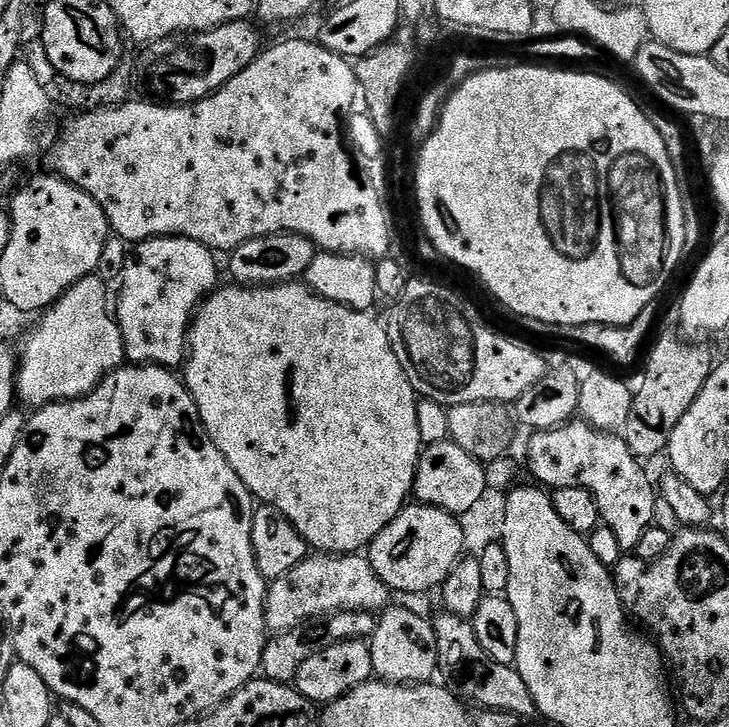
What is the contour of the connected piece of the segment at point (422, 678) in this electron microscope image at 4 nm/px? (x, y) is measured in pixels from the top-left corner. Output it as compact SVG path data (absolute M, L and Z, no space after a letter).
M389 606L379 613L370 647L373 673L389 684L423 684L437 675L440 655L431 623L408 608Z

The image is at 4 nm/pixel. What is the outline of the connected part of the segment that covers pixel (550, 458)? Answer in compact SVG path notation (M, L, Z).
M573 418L557 428L533 431L528 440L528 468L537 485L548 490L578 486L590 490L598 502L600 519L618 538L625 554L635 553L638 541L656 518L657 489L648 481L641 461L630 450L623 435L603 432L583 418Z

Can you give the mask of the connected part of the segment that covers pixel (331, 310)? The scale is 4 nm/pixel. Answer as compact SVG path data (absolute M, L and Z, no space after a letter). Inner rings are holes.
M289 282L271 286L217 287L216 291L196 309L192 326L188 329L186 359L182 365L182 379L189 394L198 406L198 414L218 450L230 462L234 474L251 491L257 501L282 510L286 518L302 534L309 549L320 554L356 554L367 549L372 539L409 503L413 495L412 483L416 481L416 467L420 461L422 445L418 434L418 399L398 354L390 346L388 329L375 320L375 315L359 312L341 304L330 302L313 292L304 282Z

